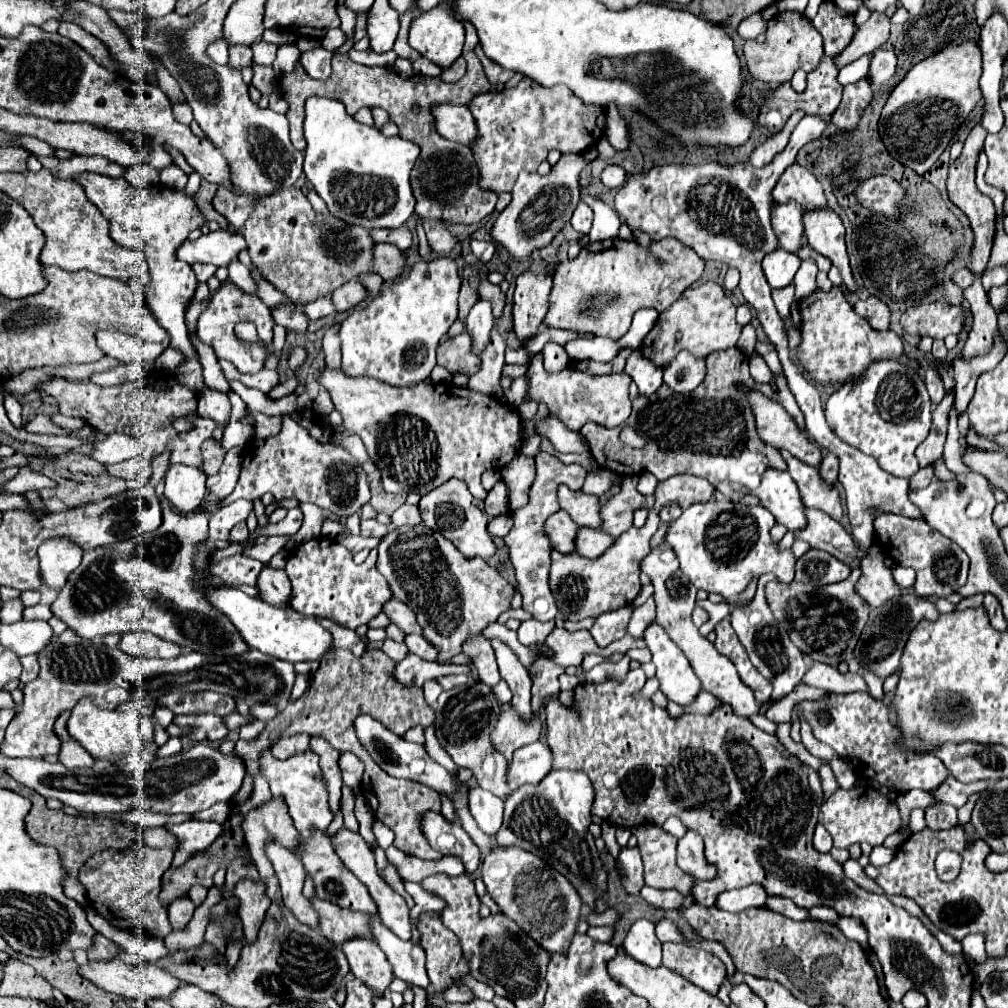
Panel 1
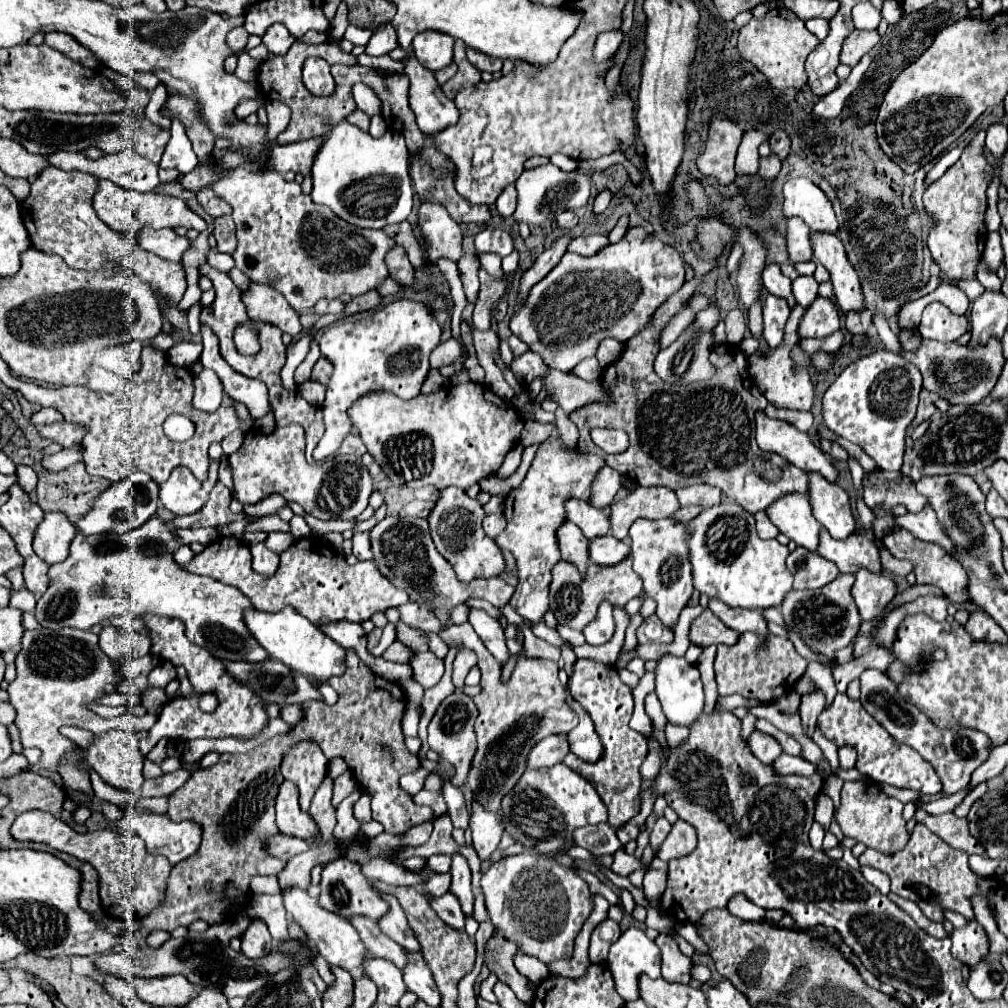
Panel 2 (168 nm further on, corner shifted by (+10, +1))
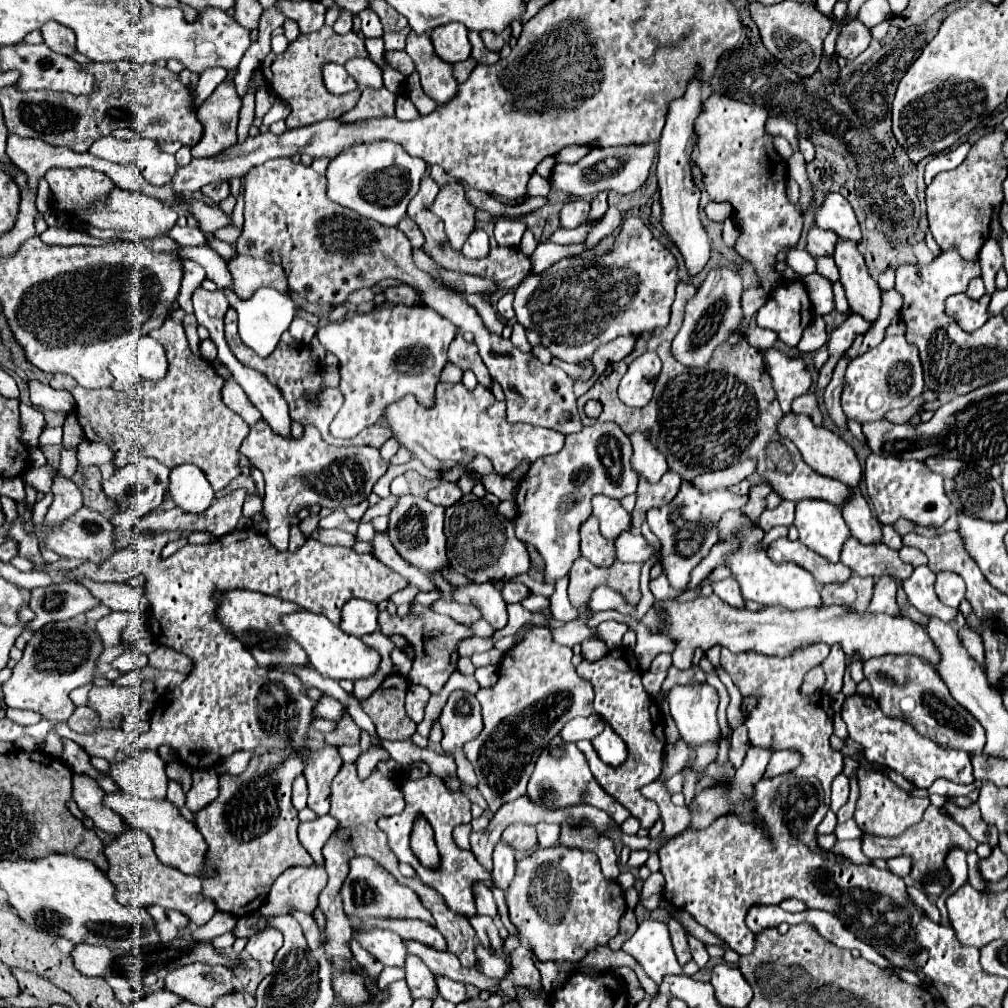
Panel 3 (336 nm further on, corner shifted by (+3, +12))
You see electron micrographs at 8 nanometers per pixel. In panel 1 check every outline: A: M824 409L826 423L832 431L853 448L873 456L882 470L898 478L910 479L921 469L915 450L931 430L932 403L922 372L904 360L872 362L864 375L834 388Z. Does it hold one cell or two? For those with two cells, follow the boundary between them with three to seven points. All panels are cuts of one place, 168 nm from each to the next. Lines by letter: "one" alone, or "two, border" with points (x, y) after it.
A: one

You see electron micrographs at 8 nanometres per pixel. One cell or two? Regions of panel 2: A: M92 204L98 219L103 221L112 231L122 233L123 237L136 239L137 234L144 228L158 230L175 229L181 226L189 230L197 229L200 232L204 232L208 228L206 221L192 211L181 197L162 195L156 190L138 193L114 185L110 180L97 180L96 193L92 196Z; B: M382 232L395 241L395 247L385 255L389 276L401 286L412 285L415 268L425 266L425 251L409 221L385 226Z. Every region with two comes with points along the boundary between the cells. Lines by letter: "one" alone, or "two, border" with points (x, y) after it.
A: one
B: two, border (395, 245), (399, 245), (405, 251), (407, 259), (414, 268)

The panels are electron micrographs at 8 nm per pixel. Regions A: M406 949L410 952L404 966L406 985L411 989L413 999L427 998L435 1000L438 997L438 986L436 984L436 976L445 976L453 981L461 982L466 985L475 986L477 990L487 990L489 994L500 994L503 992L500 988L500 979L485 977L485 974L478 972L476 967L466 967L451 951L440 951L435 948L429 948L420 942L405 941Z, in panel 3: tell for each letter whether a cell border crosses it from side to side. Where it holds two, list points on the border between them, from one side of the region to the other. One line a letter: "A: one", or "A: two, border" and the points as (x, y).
A: two, border (410, 955), (416, 955), (436, 975)

